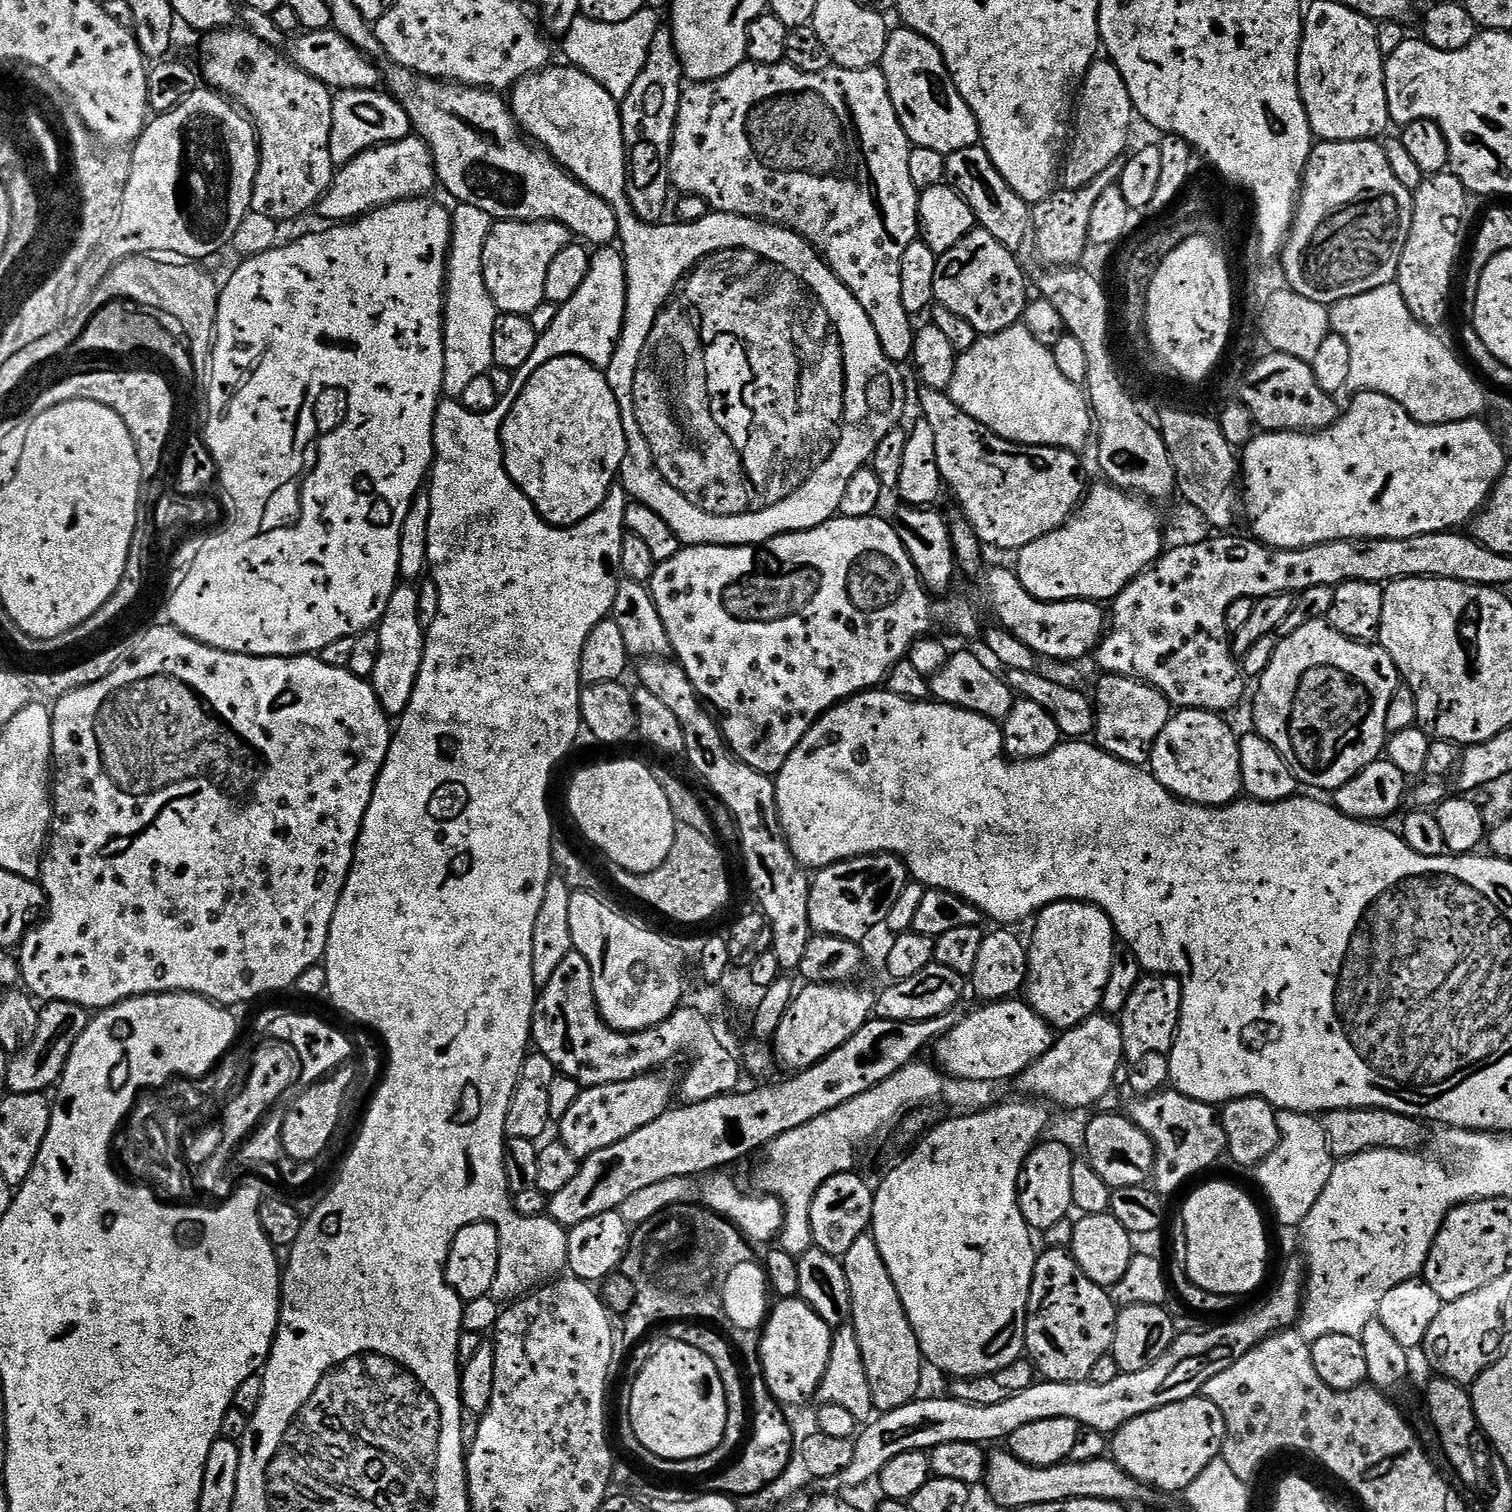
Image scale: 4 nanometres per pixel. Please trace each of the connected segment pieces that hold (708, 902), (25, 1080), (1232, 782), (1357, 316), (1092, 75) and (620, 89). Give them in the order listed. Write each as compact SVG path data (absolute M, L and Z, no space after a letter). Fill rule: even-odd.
M677 824L674 846L670 846L670 854L666 854L666 862L662 862L658 870L638 874L613 867L612 880L622 891L649 904L666 919L677 920L680 924L700 924L718 915L727 906L728 895L732 892L728 885L728 868L716 842L713 837L701 834L691 826Z
M47 1001L40 1008L38 1034L34 1034L34 1042L29 1048L17 1052L9 1059L6 1082L9 1093L34 1094L43 1092L52 1084L60 1084L66 1062L78 1042L82 1038L82 1030L86 1030L90 1019L89 1009L74 1002Z
M1197 708L1177 711L1152 747L1150 771L1166 790L1191 804L1222 808L1241 795L1240 741L1218 712Z
M1399 283L1378 286L1378 290L1366 290L1366 294L1331 305L1330 328L1350 346L1348 388L1353 393L1386 394L1420 424L1475 420L1488 404L1483 386L1472 377L1473 369L1460 361L1433 329L1414 318Z
M1107 58L1097 59L1088 71L1074 116L1074 131L1062 160L1062 184L1065 189L1084 188L1115 160L1125 155L1128 131L1134 121L1132 99L1116 65Z
M651 6L640 8L638 14L634 14L634 18L626 18L626 22L598 22L581 14L562 37L564 56L568 59L565 61L571 67L581 68L590 74L598 86L605 88L614 99L621 102L637 81L638 74L642 73L647 55L650 54L650 42L660 27L662 20Z

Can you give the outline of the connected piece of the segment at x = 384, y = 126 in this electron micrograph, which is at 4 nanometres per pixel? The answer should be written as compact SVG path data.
M371 88L340 90L333 95L330 126L330 158L333 165L346 165L366 150L377 148L380 144L392 144L410 135L413 135L410 118L391 95Z

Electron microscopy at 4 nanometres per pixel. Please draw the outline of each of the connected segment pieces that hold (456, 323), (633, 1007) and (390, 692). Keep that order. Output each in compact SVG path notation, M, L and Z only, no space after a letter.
M457 203L452 210L452 238L448 248L448 279L444 294L444 391L448 398L458 398L466 394L474 378L489 375L493 368L494 326L496 325L496 303L486 290L486 278L482 274L482 250L493 226L492 216L478 206Z
M575 892L570 898L570 934L572 947L586 958L592 967L594 998L602 1018L615 1032L641 1032L666 1022L670 1014L681 1007L684 996L684 960L680 952L668 940L656 932L635 924L628 916L615 912L597 893Z
M398 586L378 625L380 649L378 663L374 665L370 683L382 710L392 718L400 717L406 706L410 706L410 698L414 694L420 663L424 657L426 630L420 624L419 601L420 594L415 587Z

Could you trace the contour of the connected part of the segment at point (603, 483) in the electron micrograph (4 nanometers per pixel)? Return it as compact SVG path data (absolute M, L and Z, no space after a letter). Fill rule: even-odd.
M563 356L540 366L531 375L526 389L504 420L500 441L507 473L552 527L571 528L580 524L605 501L615 485L626 456L620 405L620 398L611 390L601 369L577 356Z

